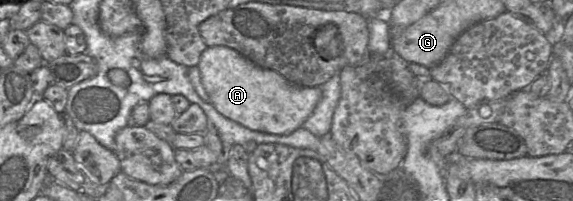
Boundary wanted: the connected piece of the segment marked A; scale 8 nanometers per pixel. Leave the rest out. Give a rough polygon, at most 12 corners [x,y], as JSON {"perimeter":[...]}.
{"perimeter":[[227,46],[198,63],[214,108],[288,135],[322,97]]}

